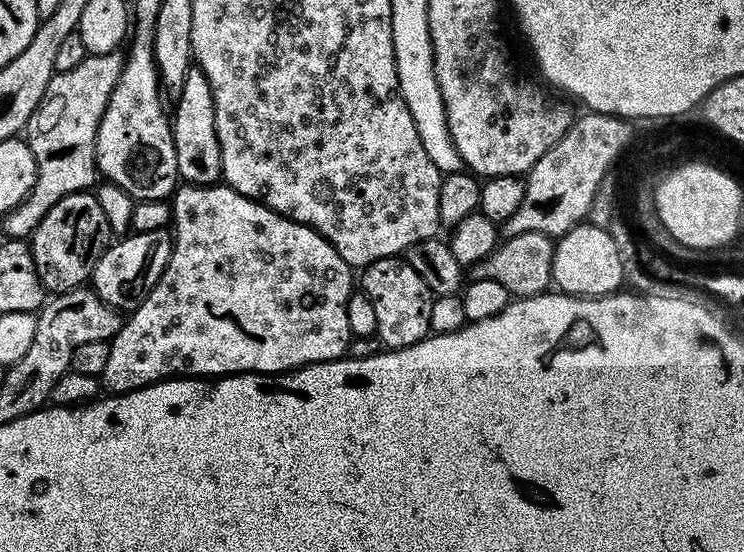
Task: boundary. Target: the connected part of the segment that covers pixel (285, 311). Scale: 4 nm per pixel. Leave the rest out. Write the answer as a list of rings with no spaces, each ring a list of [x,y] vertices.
[[[223,182],[214,184],[184,184],[177,187],[174,195],[171,197],[170,205],[172,207],[171,233],[172,233],[172,253],[170,254],[170,262],[166,266],[166,270],[162,270],[162,278],[158,278],[158,282],[154,286],[154,290],[150,290],[144,295],[144,301],[131,309],[132,316],[121,323],[118,334],[112,337],[110,341],[110,359],[106,362],[106,370],[102,377],[102,384],[109,393],[119,394],[122,392],[133,392],[139,388],[144,388],[147,384],[155,384],[157,380],[167,380],[169,378],[219,378],[222,376],[230,376],[237,372],[266,372],[269,374],[283,374],[291,372],[297,368],[303,368],[305,364],[321,364],[327,360],[339,360],[348,351],[348,343],[351,342],[353,335],[350,330],[350,322],[346,319],[346,302],[350,302],[354,291],[354,269],[344,261],[342,254],[338,254],[338,250],[326,238],[322,238],[322,234],[318,234],[310,226],[306,226],[302,222],[294,222],[290,218],[286,218],[282,214],[278,214],[274,210],[270,210],[265,204],[259,204],[257,200],[246,198],[242,194],[238,194],[238,190],[228,187]]]

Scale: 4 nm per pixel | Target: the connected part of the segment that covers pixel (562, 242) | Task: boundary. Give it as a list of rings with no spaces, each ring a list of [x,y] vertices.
[[[581,222],[555,241],[552,284],[569,296],[611,296],[625,283],[622,258],[607,228]]]

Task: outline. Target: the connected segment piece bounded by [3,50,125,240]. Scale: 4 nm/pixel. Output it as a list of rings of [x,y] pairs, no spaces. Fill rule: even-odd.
[[[120,50],[97,56],[88,54],[72,70],[62,70],[50,78],[50,82],[46,86],[46,94],[42,94],[42,102],[38,102],[26,129],[26,139],[36,163],[36,181],[27,198],[13,212],[7,213],[3,217],[4,228],[8,231],[5,233],[11,239],[22,240],[31,237],[38,222],[42,222],[42,218],[46,218],[46,214],[50,210],[50,206],[54,206],[54,202],[66,198],[66,194],[89,191],[97,183],[96,135],[110,94],[114,94],[114,86],[118,86],[124,57],[125,53]]]

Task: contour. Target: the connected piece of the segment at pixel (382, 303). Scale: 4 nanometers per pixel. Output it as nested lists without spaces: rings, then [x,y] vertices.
[[[391,256],[369,264],[359,273],[358,284],[374,306],[378,322],[375,336],[385,349],[414,346],[430,335],[430,306],[434,297],[430,286],[426,286],[407,258]]]

